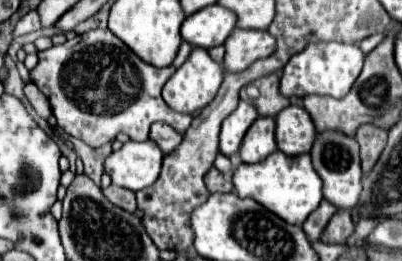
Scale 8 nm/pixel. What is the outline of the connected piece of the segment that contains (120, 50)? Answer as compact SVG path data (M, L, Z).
M95 28L89 34L39 52L39 64L31 70L31 82L47 96L59 130L81 138L89 146L103 146L119 132L137 142L147 140L149 126L157 120L167 122L181 134L189 128L193 118L171 110L161 98L161 88L173 72L173 66L155 68L143 62L111 30Z

